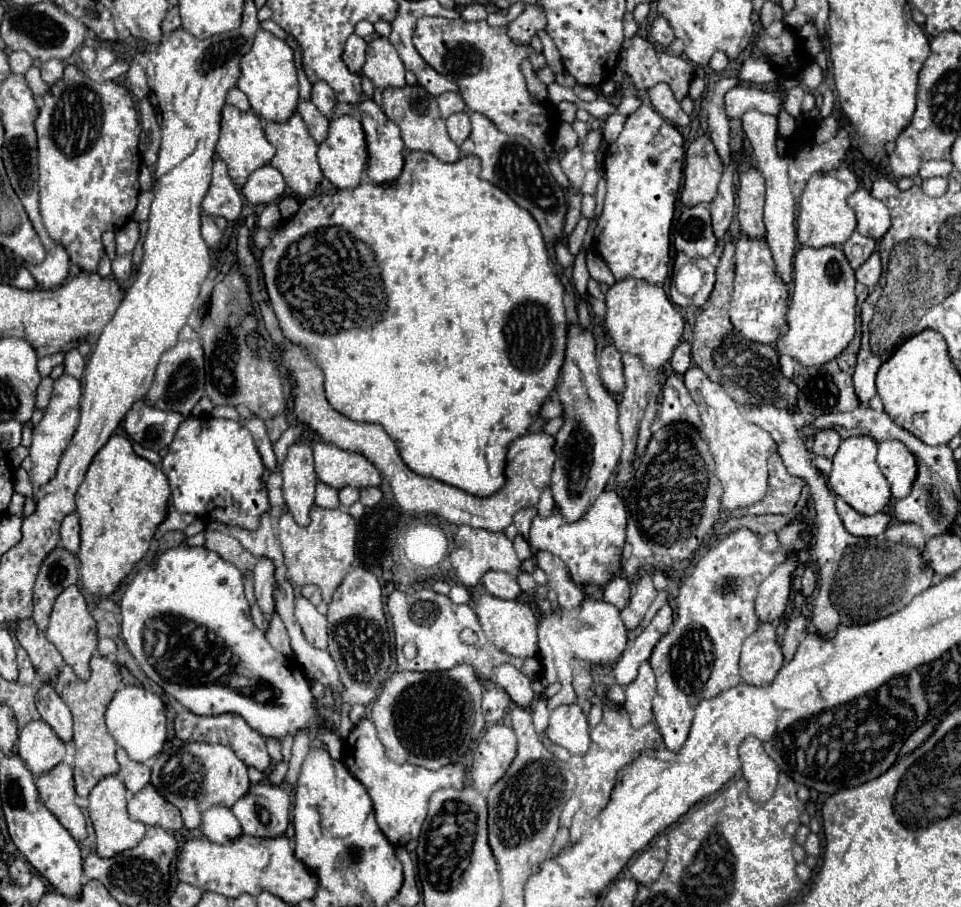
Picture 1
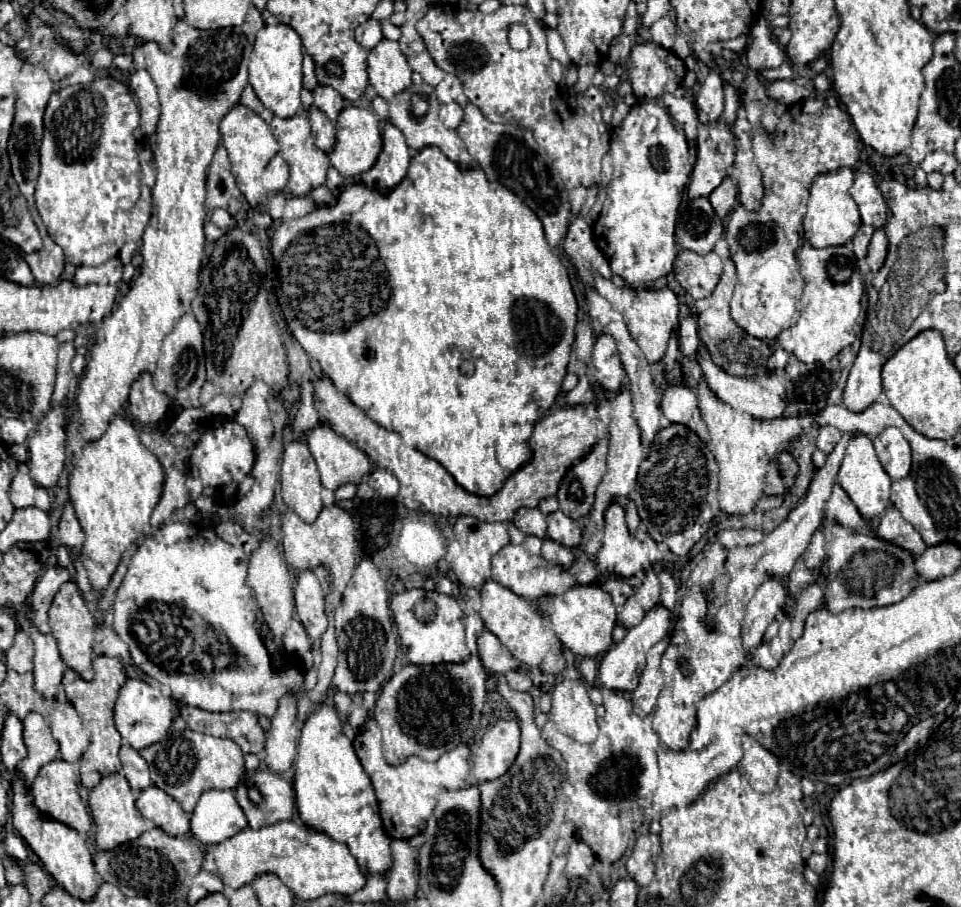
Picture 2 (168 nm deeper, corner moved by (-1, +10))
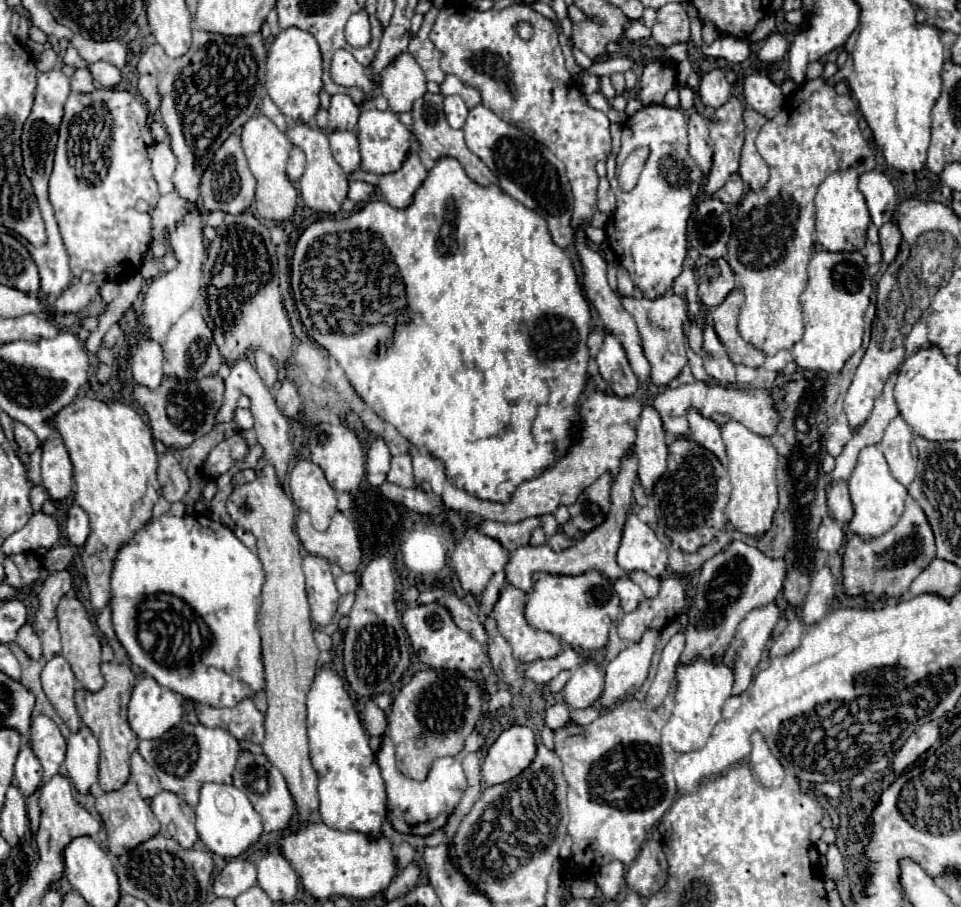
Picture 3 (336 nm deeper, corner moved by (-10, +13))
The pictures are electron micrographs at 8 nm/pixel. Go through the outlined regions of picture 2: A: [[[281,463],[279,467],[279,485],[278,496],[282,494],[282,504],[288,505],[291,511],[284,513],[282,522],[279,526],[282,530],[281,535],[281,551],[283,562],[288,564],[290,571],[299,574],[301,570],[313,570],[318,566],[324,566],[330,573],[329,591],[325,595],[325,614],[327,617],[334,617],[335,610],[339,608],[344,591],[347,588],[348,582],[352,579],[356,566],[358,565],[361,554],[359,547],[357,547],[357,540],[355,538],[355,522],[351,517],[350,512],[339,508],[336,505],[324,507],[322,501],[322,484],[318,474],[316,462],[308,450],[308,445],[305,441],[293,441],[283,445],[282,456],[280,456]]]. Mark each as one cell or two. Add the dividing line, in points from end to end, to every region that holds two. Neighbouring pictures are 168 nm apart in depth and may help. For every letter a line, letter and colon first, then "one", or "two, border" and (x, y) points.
A: two, border (324, 507), (311, 522), (302, 521), (291, 511)

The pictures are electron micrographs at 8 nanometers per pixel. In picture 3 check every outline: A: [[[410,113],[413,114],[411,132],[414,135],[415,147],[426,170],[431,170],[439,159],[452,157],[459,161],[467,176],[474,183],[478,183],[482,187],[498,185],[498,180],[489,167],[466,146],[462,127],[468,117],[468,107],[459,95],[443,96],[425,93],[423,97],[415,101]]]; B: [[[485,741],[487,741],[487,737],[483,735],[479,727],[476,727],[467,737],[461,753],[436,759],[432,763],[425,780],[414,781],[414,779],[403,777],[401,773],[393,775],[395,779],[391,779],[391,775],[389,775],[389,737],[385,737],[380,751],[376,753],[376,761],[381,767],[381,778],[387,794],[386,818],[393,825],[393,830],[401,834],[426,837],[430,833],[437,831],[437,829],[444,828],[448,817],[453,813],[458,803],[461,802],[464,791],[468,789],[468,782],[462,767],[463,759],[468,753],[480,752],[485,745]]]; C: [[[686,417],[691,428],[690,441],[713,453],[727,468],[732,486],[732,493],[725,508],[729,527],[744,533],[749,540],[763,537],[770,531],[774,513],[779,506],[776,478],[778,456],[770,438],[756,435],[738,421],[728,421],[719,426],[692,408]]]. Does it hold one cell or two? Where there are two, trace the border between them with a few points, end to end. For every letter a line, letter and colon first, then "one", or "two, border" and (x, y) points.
A: two, border (444, 96), (442, 98), (442, 110), (446, 121), (453, 128), (461, 129)
B: one
C: two, border (720, 426), (719, 430), (725, 446), (727, 466)

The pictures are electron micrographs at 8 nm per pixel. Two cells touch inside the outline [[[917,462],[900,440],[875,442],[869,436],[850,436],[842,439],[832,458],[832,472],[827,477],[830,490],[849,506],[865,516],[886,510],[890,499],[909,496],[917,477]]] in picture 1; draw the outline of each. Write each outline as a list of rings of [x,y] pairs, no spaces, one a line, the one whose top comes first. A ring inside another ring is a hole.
[[[850,436],[842,439],[839,450],[832,458],[832,472],[827,477],[830,490],[843,498],[849,506],[865,516],[886,510],[892,498],[890,486],[876,462],[878,442],[869,436]]]
[[[900,440],[878,443],[876,462],[890,486],[895,499],[909,496],[917,477],[917,462],[910,450]]]

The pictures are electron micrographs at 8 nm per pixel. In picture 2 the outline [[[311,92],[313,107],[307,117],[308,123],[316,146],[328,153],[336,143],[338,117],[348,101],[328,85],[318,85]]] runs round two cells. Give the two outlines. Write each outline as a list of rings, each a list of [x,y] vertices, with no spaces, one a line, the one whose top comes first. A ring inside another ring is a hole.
[[[318,85],[311,91],[313,95],[313,108],[317,108],[326,114],[331,122],[337,123],[343,108],[347,107],[348,101],[337,90],[326,85]]]
[[[313,107],[310,108],[307,119],[316,146],[328,153],[336,143],[337,123],[331,122],[326,114]]]

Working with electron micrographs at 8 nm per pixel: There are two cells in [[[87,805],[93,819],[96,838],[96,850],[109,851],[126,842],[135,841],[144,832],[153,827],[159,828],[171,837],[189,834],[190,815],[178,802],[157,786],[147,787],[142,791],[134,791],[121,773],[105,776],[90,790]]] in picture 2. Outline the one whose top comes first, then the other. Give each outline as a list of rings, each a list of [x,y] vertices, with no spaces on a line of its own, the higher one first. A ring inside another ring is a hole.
[[[114,773],[105,776],[90,790],[87,805],[93,819],[95,833],[98,828],[98,838],[96,838],[96,850],[109,851],[126,842],[135,841],[144,832],[155,827],[155,824],[143,818],[142,814],[136,810],[135,800],[137,791],[131,786],[121,773]]]
[[[152,785],[139,791],[135,806],[143,818],[152,821],[164,834],[171,837],[189,834],[190,815],[161,788]]]

